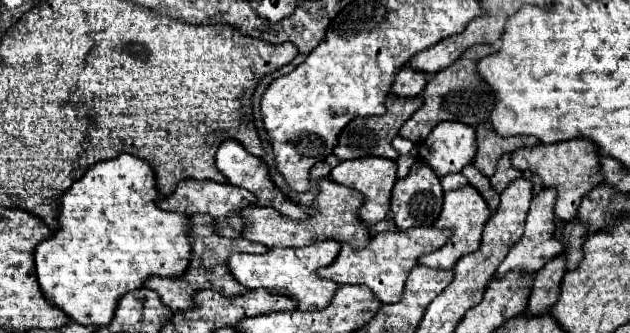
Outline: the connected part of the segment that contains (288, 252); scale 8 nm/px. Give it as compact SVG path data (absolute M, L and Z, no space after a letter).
M318 241L306 247L290 247L290 249L282 249L282 247L272 247L262 255L250 255L250 253L234 253L230 255L230 259L226 259L226 267L228 271L234 273L234 279L248 287L248 289L268 289L270 293L278 293L278 295L286 295L288 299L296 301L296 309L300 311L314 311L314 309L324 309L336 289L336 283L330 279L320 279L316 275L318 267L330 265L334 261L334 257L338 255L340 245L338 241Z

